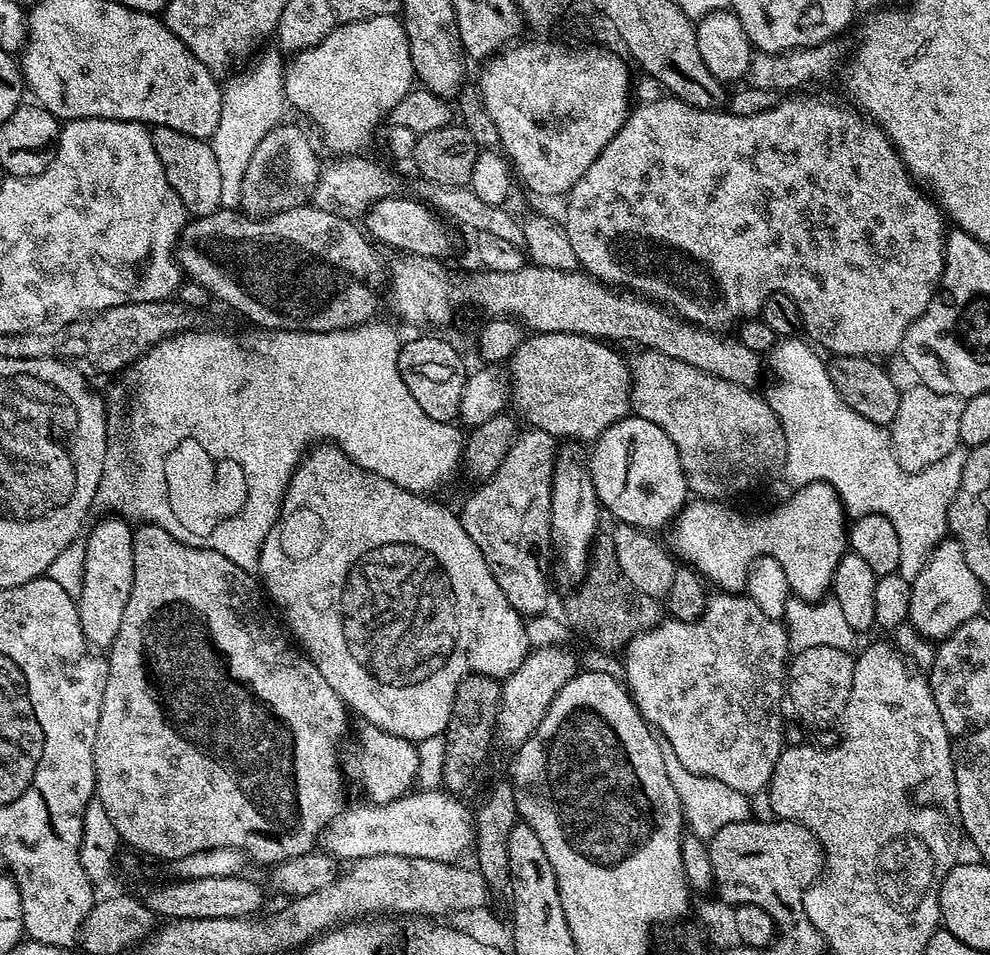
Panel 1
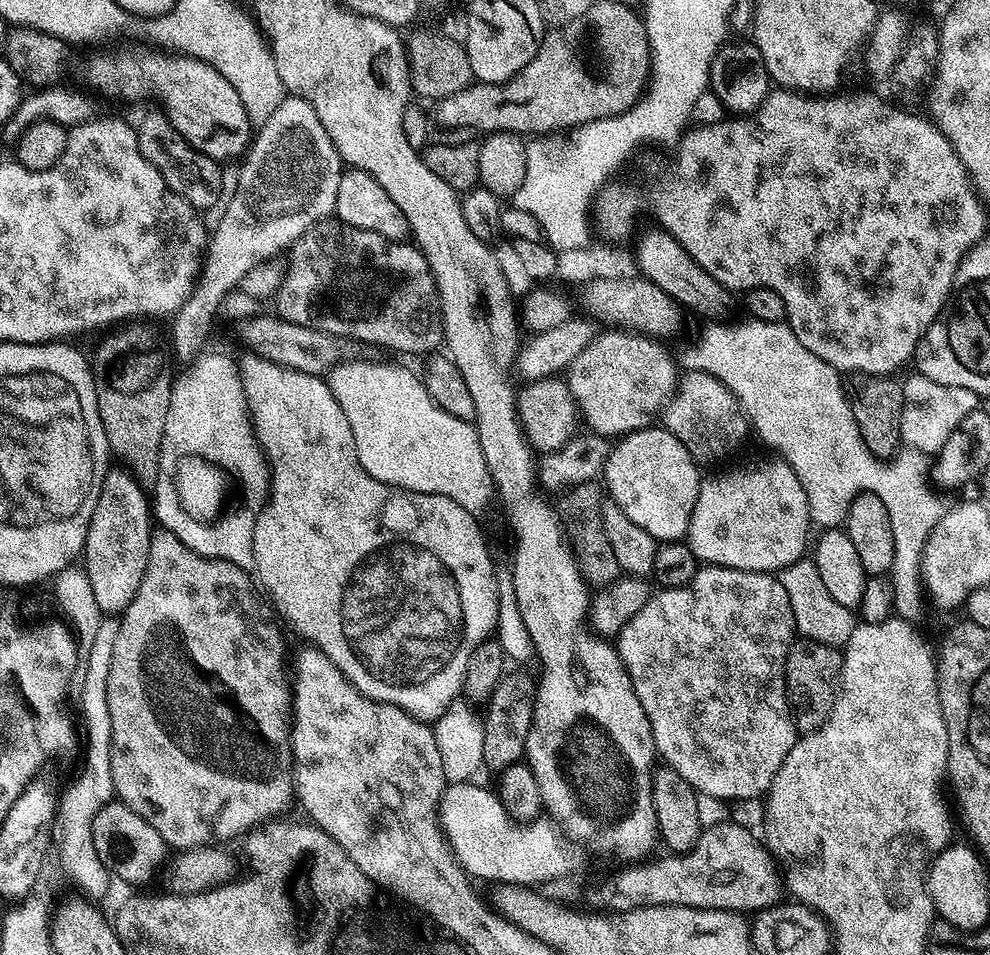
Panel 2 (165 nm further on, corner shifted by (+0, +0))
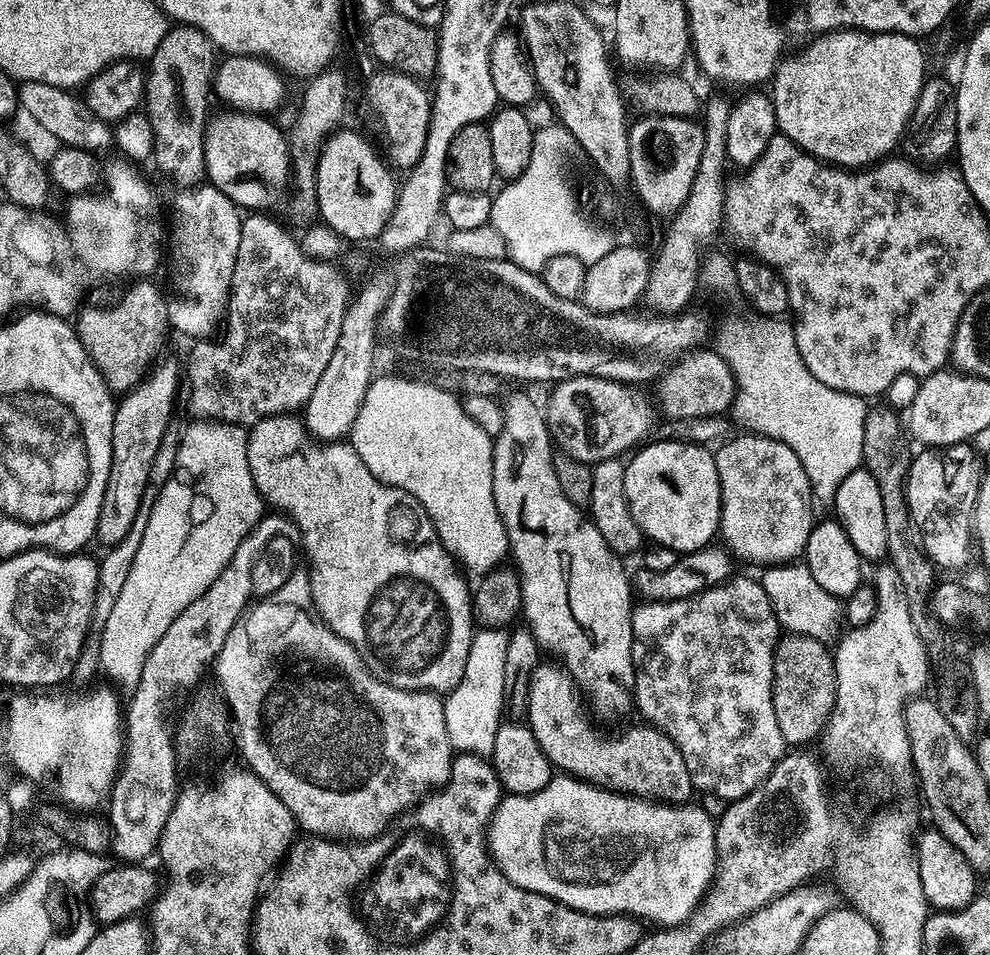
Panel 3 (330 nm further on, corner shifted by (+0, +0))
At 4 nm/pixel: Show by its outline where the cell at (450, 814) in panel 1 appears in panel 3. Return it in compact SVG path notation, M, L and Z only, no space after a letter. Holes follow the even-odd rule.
M556 774L553 775L550 783L542 786L542 790L538 790L532 796L508 794L501 799L499 806L492 813L492 819L488 821L486 833L488 851L495 867L500 869L500 873L506 878L510 878L510 882L514 882L514 886L518 886L522 890L530 890L548 896L551 900L557 900L559 904L565 904L579 912L589 912L592 916L625 915L641 918L646 922L649 920L652 926L673 928L675 924L685 923L692 915L692 911L700 907L705 892L712 886L712 877L716 874L716 825L714 820L705 814L702 807L692 807L691 803L665 804L653 802L648 798L626 796L595 784L577 780L575 776Z

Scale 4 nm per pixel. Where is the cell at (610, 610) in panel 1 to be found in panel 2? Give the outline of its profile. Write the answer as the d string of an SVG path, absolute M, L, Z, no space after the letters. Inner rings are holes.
M582 481L563 489L560 501L555 501L556 515L560 518L560 526L564 530L568 544L576 555L585 580L592 586L603 586L621 575L618 558L614 558L614 550L606 539L606 530L602 526L602 488L599 483Z

